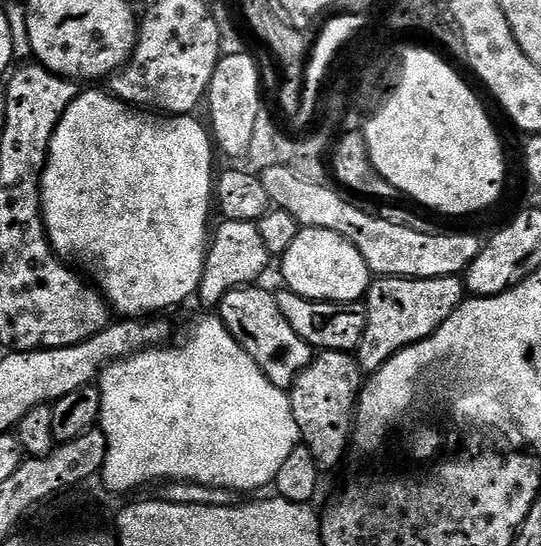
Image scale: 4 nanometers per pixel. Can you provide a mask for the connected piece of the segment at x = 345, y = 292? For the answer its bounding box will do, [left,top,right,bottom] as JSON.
[282,228,370,303]

